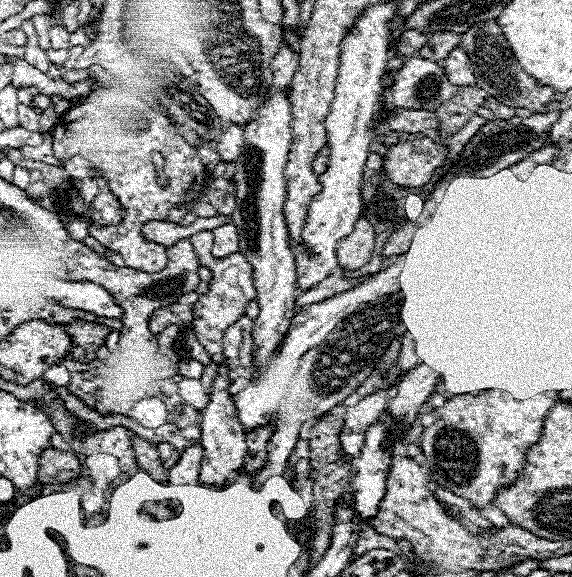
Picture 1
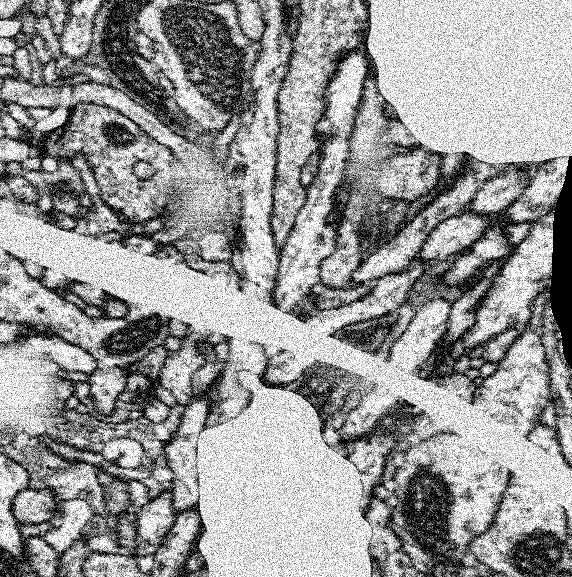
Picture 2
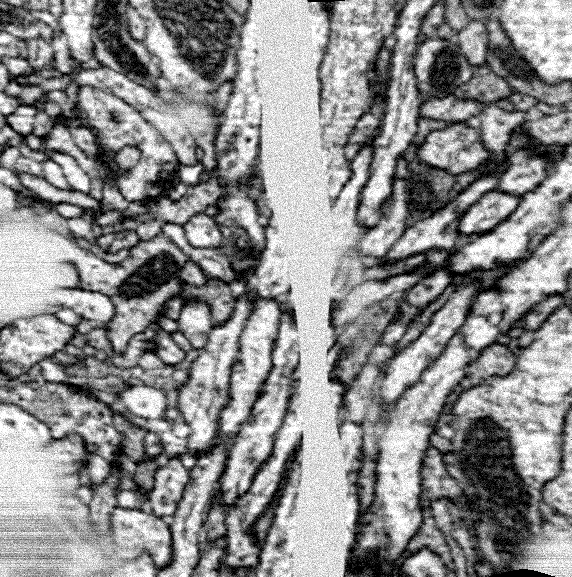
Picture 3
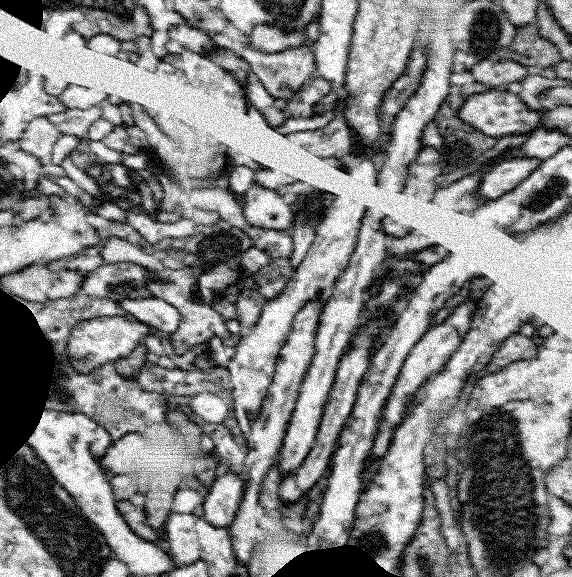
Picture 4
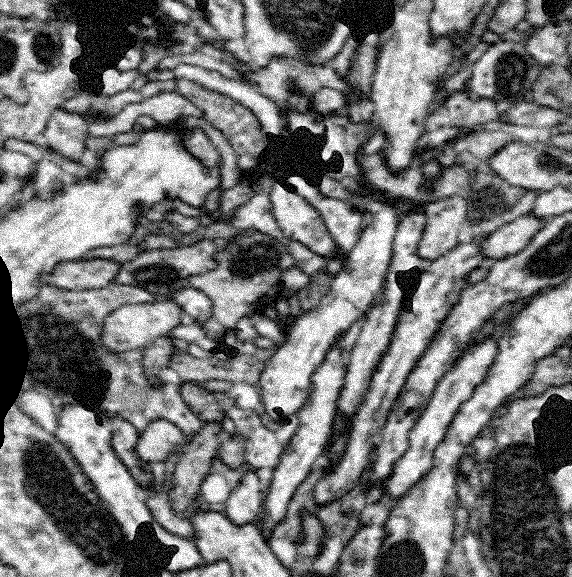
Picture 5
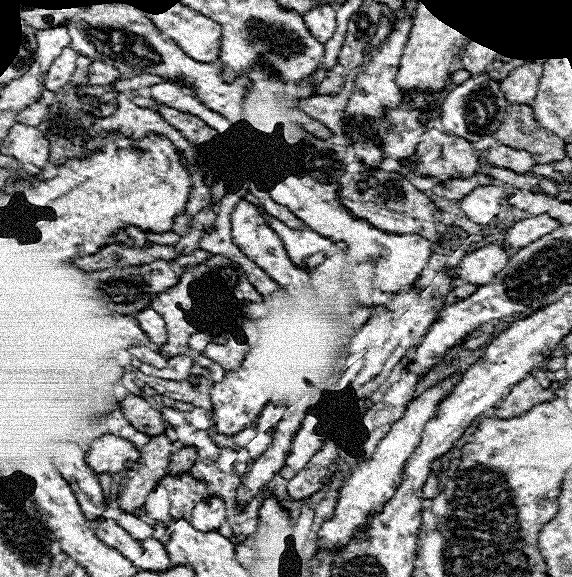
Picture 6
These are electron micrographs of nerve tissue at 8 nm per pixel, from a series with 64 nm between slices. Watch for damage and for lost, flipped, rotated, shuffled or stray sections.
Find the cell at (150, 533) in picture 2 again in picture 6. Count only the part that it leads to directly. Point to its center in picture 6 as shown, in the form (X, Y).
(208, 515)

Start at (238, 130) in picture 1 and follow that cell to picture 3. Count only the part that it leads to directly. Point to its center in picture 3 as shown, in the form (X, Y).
(220, 98)

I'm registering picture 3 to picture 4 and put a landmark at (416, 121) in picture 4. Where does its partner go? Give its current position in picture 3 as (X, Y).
(387, 161)

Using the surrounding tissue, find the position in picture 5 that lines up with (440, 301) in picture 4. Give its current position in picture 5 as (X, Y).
(474, 322)

